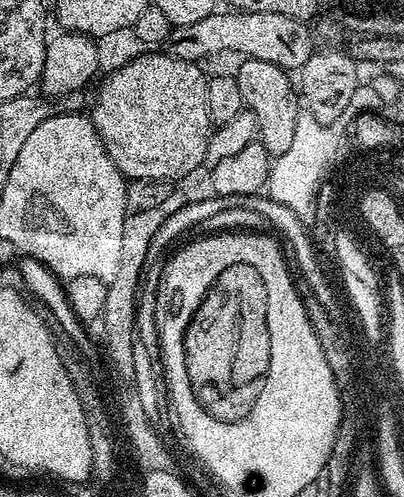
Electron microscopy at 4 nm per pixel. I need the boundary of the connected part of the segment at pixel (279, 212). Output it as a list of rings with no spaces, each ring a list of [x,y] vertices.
[[[257,193],[255,195],[213,195],[209,200],[206,201],[194,201],[193,203],[184,202],[182,205],[182,209],[178,209],[178,213],[170,213],[170,217],[166,217],[166,221],[162,221],[162,225],[158,229],[158,233],[154,233],[154,241],[150,241],[150,249],[148,250],[148,258],[147,261],[142,265],[142,269],[140,270],[140,289],[138,292],[138,298],[136,301],[136,334],[142,337],[142,342],[145,343],[146,347],[160,347],[160,338],[158,337],[158,333],[152,335],[152,331],[144,331],[144,323],[156,323],[156,294],[158,293],[158,285],[160,284],[161,272],[158,270],[158,263],[156,267],[155,259],[158,254],[162,251],[166,250],[168,246],[171,245],[172,241],[179,237],[180,234],[190,231],[194,229],[197,224],[202,221],[206,221],[206,217],[211,217],[216,215],[219,212],[224,211],[225,209],[247,209],[252,211],[253,213],[262,213],[262,217],[266,217],[266,221],[270,221],[270,225],[277,232],[280,230],[284,235],[284,239],[286,240],[287,246],[291,249],[292,252],[296,252],[296,255],[300,259],[300,261],[308,261],[311,260],[312,255],[312,247],[306,247],[306,241],[304,238],[298,239],[296,241],[296,231],[294,229],[298,229],[298,217],[294,217],[294,213],[290,213],[290,209],[286,209],[286,205],[278,205],[278,201],[274,201],[273,199],[268,198],[267,194]]]

